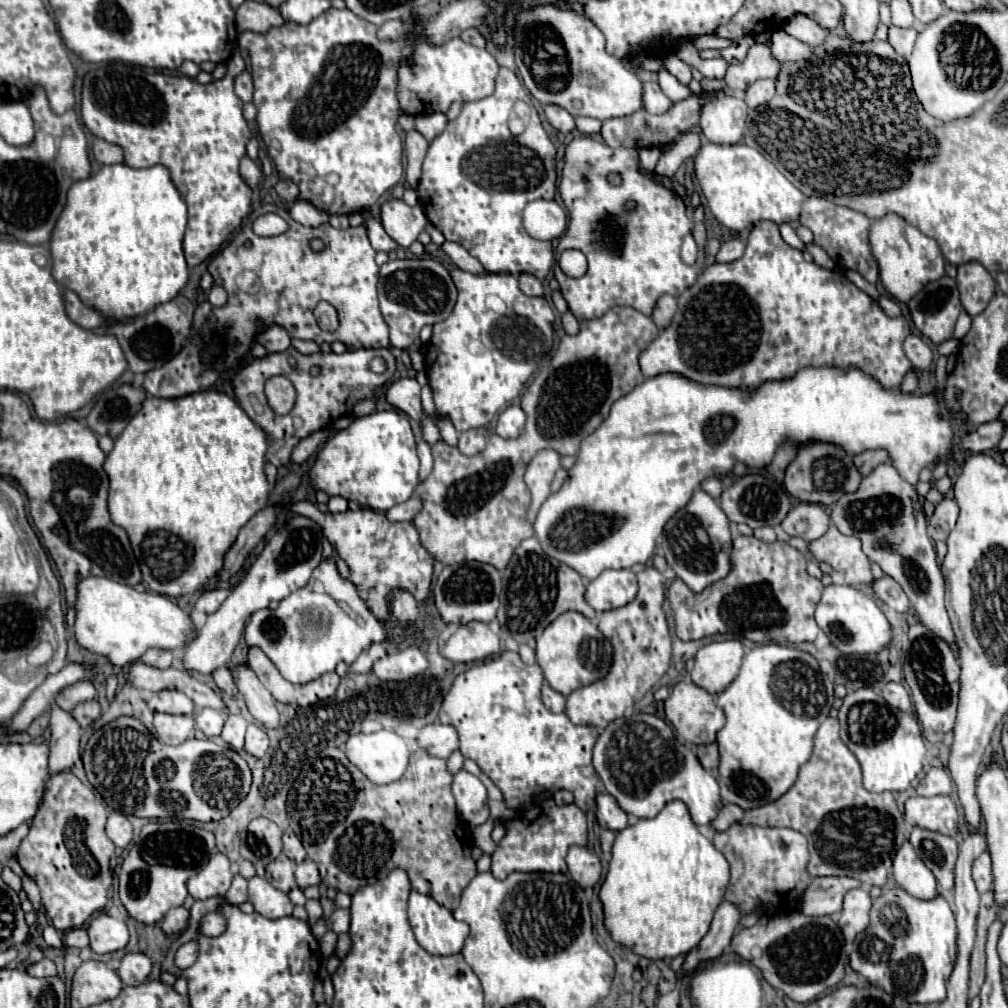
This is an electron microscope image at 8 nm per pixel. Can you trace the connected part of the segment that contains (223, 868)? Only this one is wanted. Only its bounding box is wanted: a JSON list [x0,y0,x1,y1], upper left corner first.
[189,853,231,899]

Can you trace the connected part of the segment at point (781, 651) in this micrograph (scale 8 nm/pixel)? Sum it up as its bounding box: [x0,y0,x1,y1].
[717,643,833,809]

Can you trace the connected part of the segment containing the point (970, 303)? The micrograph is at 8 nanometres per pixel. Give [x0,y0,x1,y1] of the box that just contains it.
[957,261,995,317]

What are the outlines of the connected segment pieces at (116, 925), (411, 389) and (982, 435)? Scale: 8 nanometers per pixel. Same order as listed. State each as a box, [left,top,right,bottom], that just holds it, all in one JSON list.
[[87,913,129,953],[387,377,425,421],[961,419,1007,453]]

